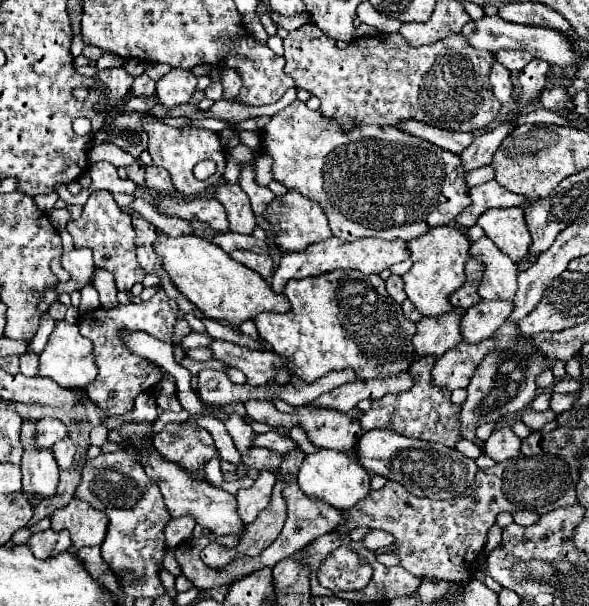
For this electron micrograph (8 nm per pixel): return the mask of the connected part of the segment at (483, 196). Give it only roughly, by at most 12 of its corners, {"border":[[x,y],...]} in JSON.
{"border":[[496,180],[472,186],[470,200],[458,214],[462,226],[474,226],[490,208],[526,204]]}

